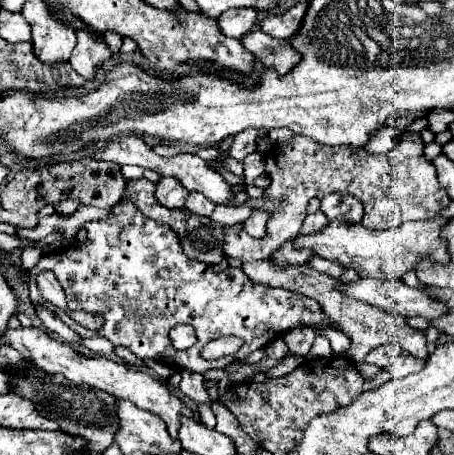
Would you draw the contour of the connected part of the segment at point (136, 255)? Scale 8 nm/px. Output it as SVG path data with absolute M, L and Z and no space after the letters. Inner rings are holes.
M120 200L108 218L85 223L81 228L88 232L90 244L86 248L66 248L44 254L38 266L28 272L28 286L32 304L42 304L58 314L58 318L82 338L106 336L112 344L130 348L138 358L156 358L176 366L174 370L202 374L210 368L226 368L236 360L244 360L250 352L264 348L290 328L338 328L322 312L322 306L308 296L252 282L242 268L228 266L226 270L216 272L210 266L204 266L204 262L192 262L180 250L180 240L170 226L144 218L128 200ZM46 270L54 272L58 280L66 276L62 284L66 286L66 302L70 310L82 308L104 316L104 326L100 330L78 326L66 312L40 296L36 278ZM68 280L74 280L74 284L68 286ZM176 324L190 324L196 332L198 342L188 350L174 350L170 342L168 332ZM220 336L240 338L240 350L218 360L200 358L200 348Z

